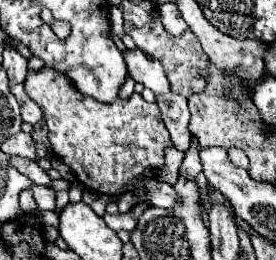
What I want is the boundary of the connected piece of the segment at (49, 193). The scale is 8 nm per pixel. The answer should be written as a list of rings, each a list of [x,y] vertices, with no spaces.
[[[33,185],[33,187],[31,187],[31,191],[33,191],[33,197],[35,197],[37,209],[45,209],[45,211],[57,211],[57,213],[61,213],[61,211],[57,209],[57,205],[55,205],[55,191],[53,191],[53,189],[43,189],[43,187]]]

